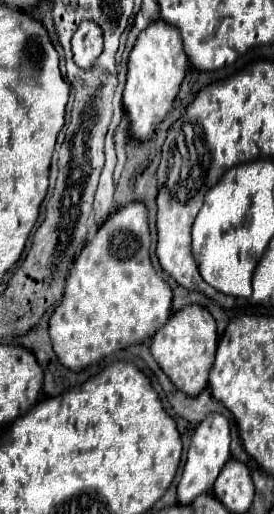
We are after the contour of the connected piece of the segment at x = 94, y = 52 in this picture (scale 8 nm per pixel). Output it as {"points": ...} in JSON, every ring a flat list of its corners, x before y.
{"points":[[82,21,72,39,72,51,76,65,88,69,96,63,104,49,102,29,94,21]]}

